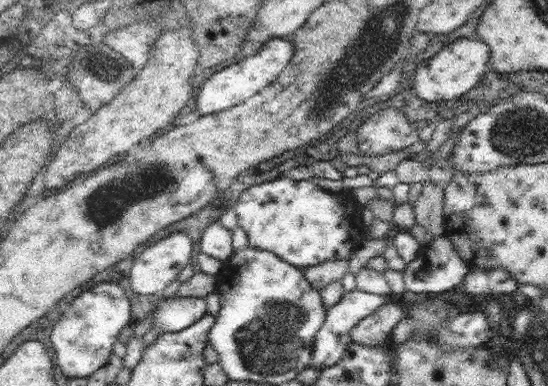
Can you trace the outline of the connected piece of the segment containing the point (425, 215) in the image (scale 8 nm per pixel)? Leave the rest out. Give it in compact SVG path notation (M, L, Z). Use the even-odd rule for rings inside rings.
M428 181L422 184L420 199L412 204L415 211L416 224L424 226L433 234L434 240L426 245L432 247L436 238L444 233L445 218L443 214L444 189Z

